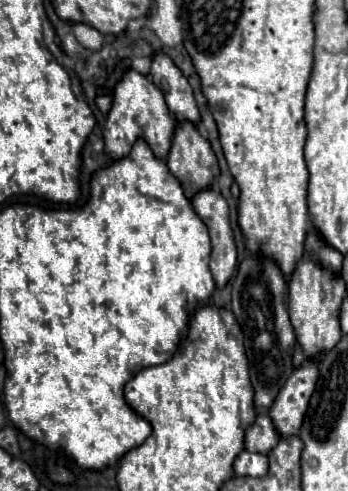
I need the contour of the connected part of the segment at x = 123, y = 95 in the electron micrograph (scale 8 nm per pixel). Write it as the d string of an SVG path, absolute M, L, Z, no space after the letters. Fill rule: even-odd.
M129 70L123 80L115 86L115 94L113 94L113 108L107 116L105 122L105 152L109 156L109 160L121 160L125 158L133 144L141 138L149 144L149 148L153 150L153 154L159 160L167 158L167 152L171 150L171 140L173 140L173 132L175 132L175 120L171 118L165 98L159 92L159 88L143 74Z

